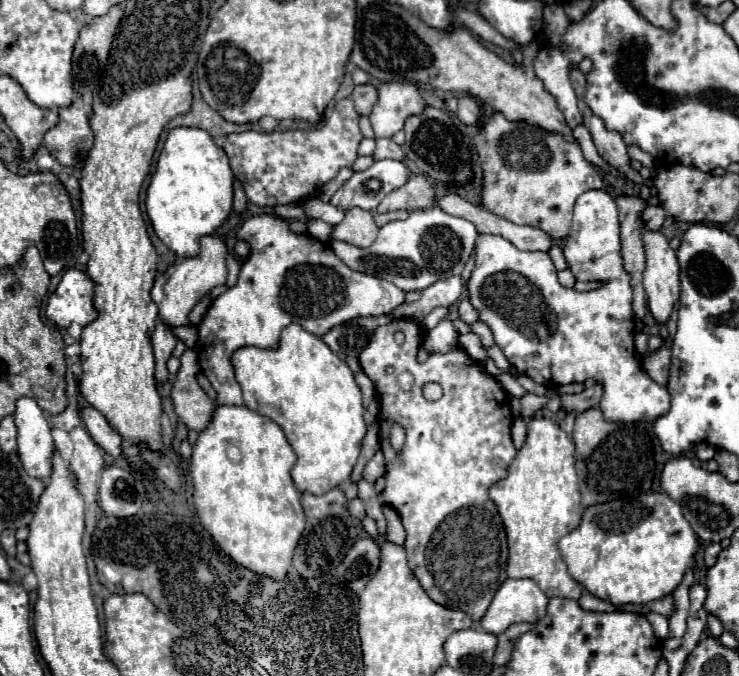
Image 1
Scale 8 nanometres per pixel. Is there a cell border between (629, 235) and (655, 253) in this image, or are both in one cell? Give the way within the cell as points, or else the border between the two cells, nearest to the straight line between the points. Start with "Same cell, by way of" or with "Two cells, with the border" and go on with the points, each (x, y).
Two cells, with the border (642, 226), (641, 231), (646, 255), (646, 267), (643, 275), (643, 287), (647, 296), (647, 309), (649, 309), (649, 312)

